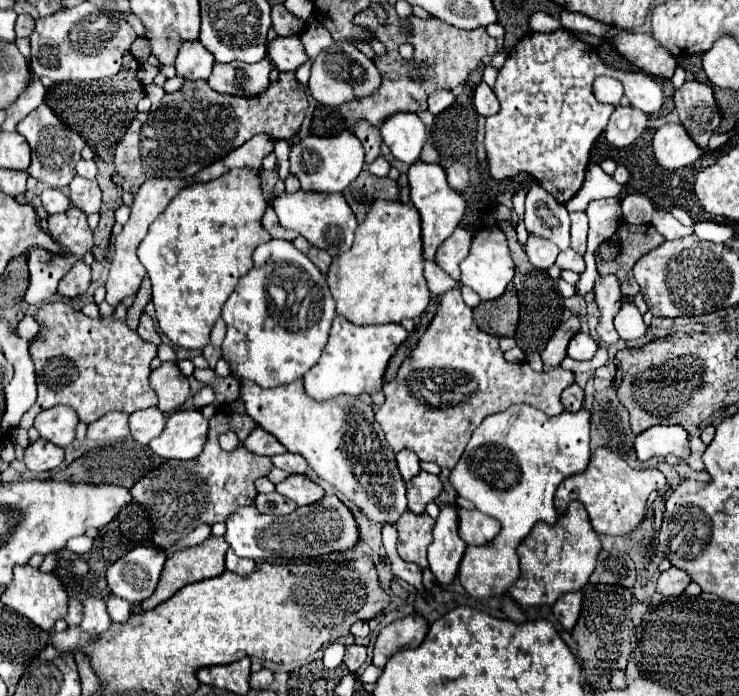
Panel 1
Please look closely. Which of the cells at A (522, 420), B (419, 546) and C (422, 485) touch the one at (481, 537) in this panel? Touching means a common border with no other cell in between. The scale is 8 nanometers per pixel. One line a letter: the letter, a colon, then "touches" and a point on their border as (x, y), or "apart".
A: touches (495, 535)
B: apart
C: apart

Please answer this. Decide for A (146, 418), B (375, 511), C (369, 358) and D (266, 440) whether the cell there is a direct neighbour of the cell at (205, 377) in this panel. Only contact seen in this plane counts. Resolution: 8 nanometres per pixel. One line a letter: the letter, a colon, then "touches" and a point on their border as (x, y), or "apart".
A: apart
B: touches (239, 389)
C: apart
D: apart

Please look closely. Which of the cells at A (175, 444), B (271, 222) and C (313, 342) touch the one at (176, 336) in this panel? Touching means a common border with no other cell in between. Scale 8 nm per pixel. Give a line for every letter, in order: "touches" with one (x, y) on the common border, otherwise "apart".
A: apart
B: touches (261, 223)
C: touches (239, 279)

